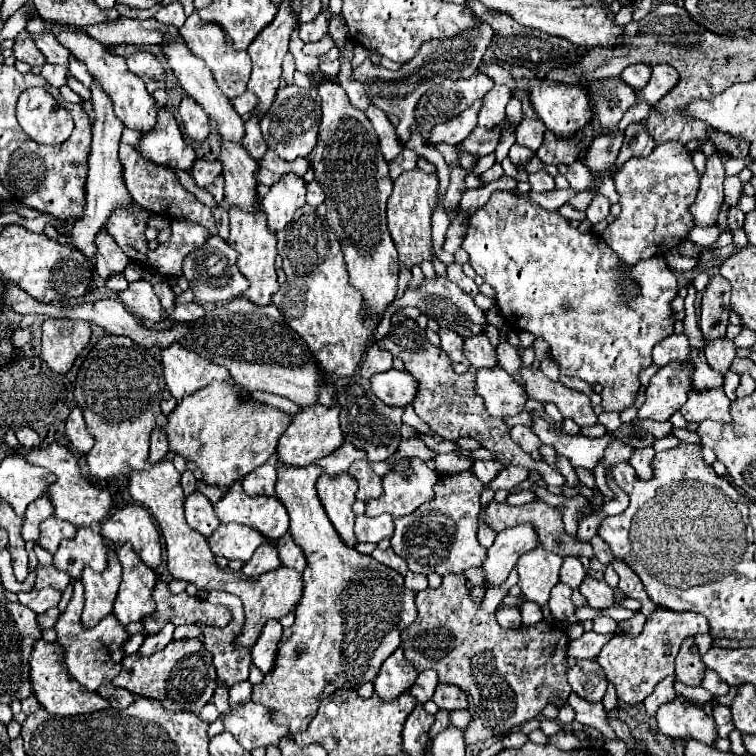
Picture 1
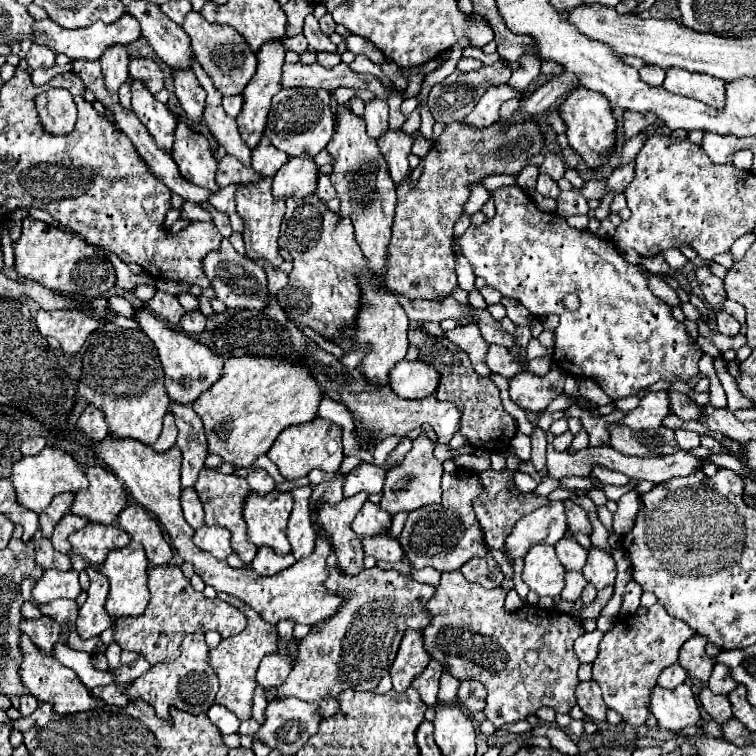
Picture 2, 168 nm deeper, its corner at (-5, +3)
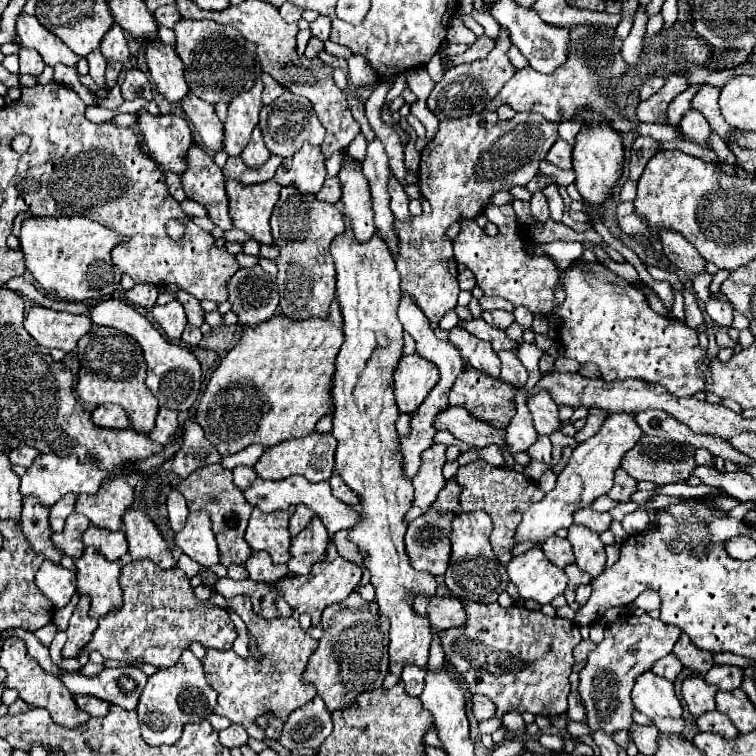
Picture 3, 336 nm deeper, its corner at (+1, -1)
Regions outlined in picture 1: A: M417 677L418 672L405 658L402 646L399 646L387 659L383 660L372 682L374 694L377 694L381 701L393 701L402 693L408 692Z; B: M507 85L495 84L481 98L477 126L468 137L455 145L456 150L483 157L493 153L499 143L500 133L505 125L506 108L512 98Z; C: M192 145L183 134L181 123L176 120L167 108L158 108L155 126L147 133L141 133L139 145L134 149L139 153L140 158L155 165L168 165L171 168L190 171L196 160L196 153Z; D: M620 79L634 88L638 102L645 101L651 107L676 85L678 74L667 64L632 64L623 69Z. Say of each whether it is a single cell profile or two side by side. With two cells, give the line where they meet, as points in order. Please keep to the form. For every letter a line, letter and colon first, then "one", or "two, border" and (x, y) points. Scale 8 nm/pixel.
A: one
B: two, border (503, 122), (492, 128), (477, 126)
C: one
D: two, border (652, 66), (648, 79), (635, 91)

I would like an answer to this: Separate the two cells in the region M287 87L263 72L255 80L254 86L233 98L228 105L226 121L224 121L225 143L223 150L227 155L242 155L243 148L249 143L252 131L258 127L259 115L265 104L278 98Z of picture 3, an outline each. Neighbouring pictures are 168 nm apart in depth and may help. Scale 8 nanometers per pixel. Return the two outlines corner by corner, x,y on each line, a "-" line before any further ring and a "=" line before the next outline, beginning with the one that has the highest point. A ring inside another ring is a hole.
266,72
261,74
261,79
264,83
264,89
261,96
264,105
270,104
274,99
287,91
287,87
282,87
282,84
277,82
275,78
272,78
272,76
=
261,77
255,80
254,86
233,98
228,105
224,121
225,143
223,150
227,155
242,155
243,148
249,143
252,131
258,127
259,115
264,107
262,92
264,83

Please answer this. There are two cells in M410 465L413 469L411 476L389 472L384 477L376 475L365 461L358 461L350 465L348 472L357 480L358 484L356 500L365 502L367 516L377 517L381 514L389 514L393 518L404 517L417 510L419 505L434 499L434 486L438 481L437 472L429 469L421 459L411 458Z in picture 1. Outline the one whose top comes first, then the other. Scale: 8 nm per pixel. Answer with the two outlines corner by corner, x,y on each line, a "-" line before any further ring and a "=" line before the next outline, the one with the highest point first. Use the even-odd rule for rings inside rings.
411,458
410,462
413,473
411,476
389,472
382,477
383,493
379,499
372,499
366,503
365,514
369,517
377,517
381,514
392,515
393,518
410,515
417,510
419,505
434,499
434,486
438,481
438,474
433,469
429,469
421,459
=
358,461
350,465
348,472
357,480
358,491
356,500
365,504
372,499
379,499
383,493
382,477
376,475
371,466
365,461

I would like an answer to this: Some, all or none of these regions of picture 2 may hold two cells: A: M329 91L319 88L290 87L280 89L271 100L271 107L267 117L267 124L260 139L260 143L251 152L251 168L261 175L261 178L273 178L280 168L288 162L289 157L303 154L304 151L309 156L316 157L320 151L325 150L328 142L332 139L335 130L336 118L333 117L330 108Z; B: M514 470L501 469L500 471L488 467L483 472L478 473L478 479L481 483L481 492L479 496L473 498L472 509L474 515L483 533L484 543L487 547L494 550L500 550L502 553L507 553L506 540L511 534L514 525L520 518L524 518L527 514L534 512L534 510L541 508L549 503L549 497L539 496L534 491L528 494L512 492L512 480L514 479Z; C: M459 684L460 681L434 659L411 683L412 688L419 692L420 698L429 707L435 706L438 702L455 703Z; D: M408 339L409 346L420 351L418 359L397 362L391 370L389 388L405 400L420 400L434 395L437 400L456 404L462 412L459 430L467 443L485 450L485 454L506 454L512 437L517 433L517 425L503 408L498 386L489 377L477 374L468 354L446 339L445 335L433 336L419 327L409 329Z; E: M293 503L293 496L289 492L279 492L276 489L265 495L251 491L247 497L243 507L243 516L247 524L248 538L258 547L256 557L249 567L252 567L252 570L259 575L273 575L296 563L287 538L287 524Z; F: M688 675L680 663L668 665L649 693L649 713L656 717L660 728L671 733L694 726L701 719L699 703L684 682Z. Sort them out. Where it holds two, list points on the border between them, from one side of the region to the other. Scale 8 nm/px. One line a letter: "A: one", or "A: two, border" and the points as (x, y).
A: two, border (263, 135), (276, 148), (288, 157)
B: one
C: two, border (444, 668), (438, 678), (438, 692), (436, 696), (438, 701)
D: two, border (418, 359), (431, 364), (440, 375), (437, 388), (433, 392), (434, 394)
E: two, border (258, 548), (261, 545), (268, 545), (278, 555), (290, 553)
F: two, border (656, 683), (666, 688), (672, 688), (682, 682), (684, 683)

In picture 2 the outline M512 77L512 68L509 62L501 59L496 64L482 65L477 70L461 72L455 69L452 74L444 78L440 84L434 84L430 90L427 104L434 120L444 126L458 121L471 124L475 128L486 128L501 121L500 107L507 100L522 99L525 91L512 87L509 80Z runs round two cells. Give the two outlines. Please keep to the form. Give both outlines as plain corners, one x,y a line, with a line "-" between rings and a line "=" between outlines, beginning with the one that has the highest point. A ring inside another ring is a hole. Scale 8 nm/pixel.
501,59
496,64
490,64
489,66
482,65
477,70
469,72
461,72
455,69
440,84
432,86
427,100
430,112
434,116
434,120
440,124
444,124
444,126
463,121
465,117
470,115
470,112
472,112
472,109
478,104
478,101
487,92
488,88
509,83
511,77
512,68
510,68
509,62
505,59
=
509,83
491,86
472,109
470,115
464,118
463,123
471,124
475,128
491,126
495,122
501,121
500,107
507,100
522,99
525,96
525,91
520,91

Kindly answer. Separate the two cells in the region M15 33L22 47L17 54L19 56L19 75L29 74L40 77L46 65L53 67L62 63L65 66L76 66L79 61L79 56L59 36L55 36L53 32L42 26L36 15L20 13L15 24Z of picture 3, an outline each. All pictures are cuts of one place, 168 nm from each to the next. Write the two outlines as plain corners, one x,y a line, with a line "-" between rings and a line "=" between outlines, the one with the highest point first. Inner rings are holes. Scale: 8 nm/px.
20,13
15,24
15,33
21,41
21,47
38,51
47,66
53,67
60,63
76,66
79,61
79,56
59,36
42,26
36,15
=
22,47
17,55
19,56
19,75
41,76
46,64
43,63
43,58
39,56
38,51

